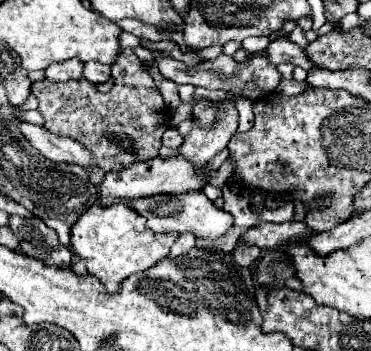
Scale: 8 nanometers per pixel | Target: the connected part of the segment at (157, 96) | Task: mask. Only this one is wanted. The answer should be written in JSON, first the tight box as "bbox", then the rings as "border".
{"bbox":[32,80,168,188],"border":[[[40,80],[40,92],[34,90],[36,86],[38,84],[32,84],[32,92],[38,96],[38,110],[44,118],[44,128],[58,136],[70,136],[92,152],[96,168],[88,168],[88,178],[96,188],[104,182],[104,174],[126,170],[132,164],[146,162],[160,154],[162,134],[168,124],[164,116],[164,100],[158,88],[112,86],[104,98],[104,94],[88,84],[88,80],[72,80],[68,84]]]}

